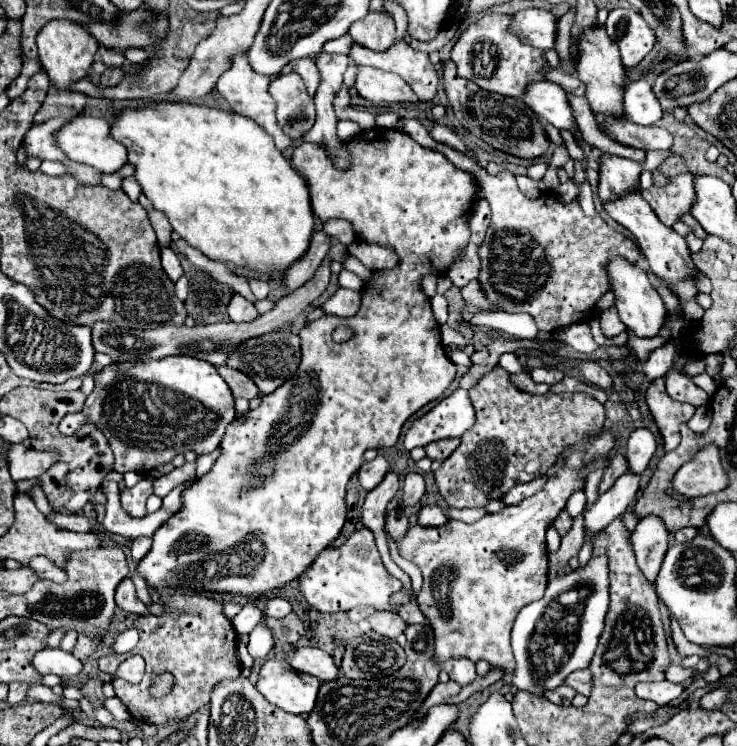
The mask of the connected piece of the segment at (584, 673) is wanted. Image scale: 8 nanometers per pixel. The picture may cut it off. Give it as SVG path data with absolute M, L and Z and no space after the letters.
M587 668L585 670L575 670L575 672L571 672L571 676L567 676L565 684L571 686L573 690L577 690L579 694L589 696L589 692L591 692L591 672Z

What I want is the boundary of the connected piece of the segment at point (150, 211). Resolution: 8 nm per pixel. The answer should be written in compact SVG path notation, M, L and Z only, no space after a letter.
M143 194L139 196L139 204L145 208L145 212L147 212L149 220L151 220L151 226L153 226L153 230L155 230L155 234L157 234L159 246L169 246L169 244L171 244L171 232L173 232L169 220L167 220L163 214L159 214L159 212L149 204L149 200L147 200Z

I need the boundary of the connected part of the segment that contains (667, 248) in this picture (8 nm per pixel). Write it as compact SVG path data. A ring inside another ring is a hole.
M631 188L631 190L625 192L625 196L619 196L619 198L611 200L611 202L603 202L603 208L605 208L605 212L607 212L613 220L617 220L621 226L625 226L625 228L635 236L639 248L643 250L643 254L645 254L645 258L647 258L647 262L649 262L651 272L653 272L655 276L659 276L659 278L663 278L663 280L667 280L669 284L675 286L679 300L685 304L685 306L683 306L683 308L685 308L685 320L687 320L687 322L701 320L703 308L701 308L699 304L695 304L695 294L697 294L697 290L695 290L695 286L689 282L689 280L693 278L693 274L695 274L695 266L693 266L693 262L691 262L691 252L689 252L689 248L687 248L685 238L679 236L673 228L667 228L663 222L657 220L653 208L643 200L641 188Z

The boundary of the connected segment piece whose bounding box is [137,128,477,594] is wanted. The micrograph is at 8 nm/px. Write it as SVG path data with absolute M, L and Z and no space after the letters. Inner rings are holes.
M371 128L371 130L365 130L363 134L357 134L355 138L351 138L349 142L345 142L347 146L347 152L349 152L349 166L345 170L339 170L331 164L331 158L329 158L329 152L319 146L319 144L299 144L293 152L293 158L291 158L291 164L293 168L303 174L305 182L307 182L307 188L309 188L309 196L311 196L311 208L313 208L313 214L317 218L321 218L323 222L325 220L331 220L331 218L341 218L341 220L347 220L351 226L353 226L353 232L355 232L355 238L357 242L361 244L377 244L377 246L385 246L389 250L393 250L399 258L399 264L395 268L389 268L389 270L373 270L373 278L369 280L369 286L363 288L363 296L361 296L361 306L359 306L359 312L351 318L343 318L343 316L335 316L335 314L325 314L321 316L319 320L315 322L309 322L305 328L301 328L299 332L299 338L301 338L301 352L303 352L303 358L301 358L301 364L299 364L299 370L297 374L287 380L279 390L275 390L273 394L269 396L263 396L263 402L259 408L255 410L249 410L245 416L239 416L235 418L229 426L227 426L227 432L223 436L223 452L221 456L217 458L217 462L213 464L213 468L195 478L189 486L183 488L181 492L181 508L177 514L173 514L155 534L153 534L153 546L151 550L145 554L145 558L141 558L137 562L137 574L141 574L145 580L147 580L147 588L153 588L155 592L161 592L163 590L177 590L177 588L191 588L191 590L207 590L207 592L229 592L229 594L263 594L263 592L269 592L273 588L279 588L295 578L299 578L311 564L311 560L317 558L317 554L321 550L325 550L341 532L343 524L345 524L345 518L347 518L347 504L345 504L345 486L347 486L347 480L351 478L351 474L363 464L363 452L367 448L387 448L387 446L395 446L399 434L401 434L401 428L405 424L405 420L417 412L419 408L423 408L427 402L431 400L437 400L443 396L443 392L447 390L447 386L453 382L455 378L455 364L449 360L449 356L445 354L443 350L443 344L441 344L441 330L439 330L439 324L433 316L433 310L431 310L431 304L429 304L429 298L427 294L421 290L421 280L427 276L427 274L447 274L447 270L451 268L453 262L457 262L463 252L465 252L465 246L469 242L469 218L471 218L471 208L475 206L477 202L477 180L455 168L441 152L437 150L429 150L429 148L423 148L419 146L409 134L401 132L401 130L395 130L395 128ZM337 326L351 326L353 330L353 336L347 340L347 342L331 342L331 334L337 330Z

